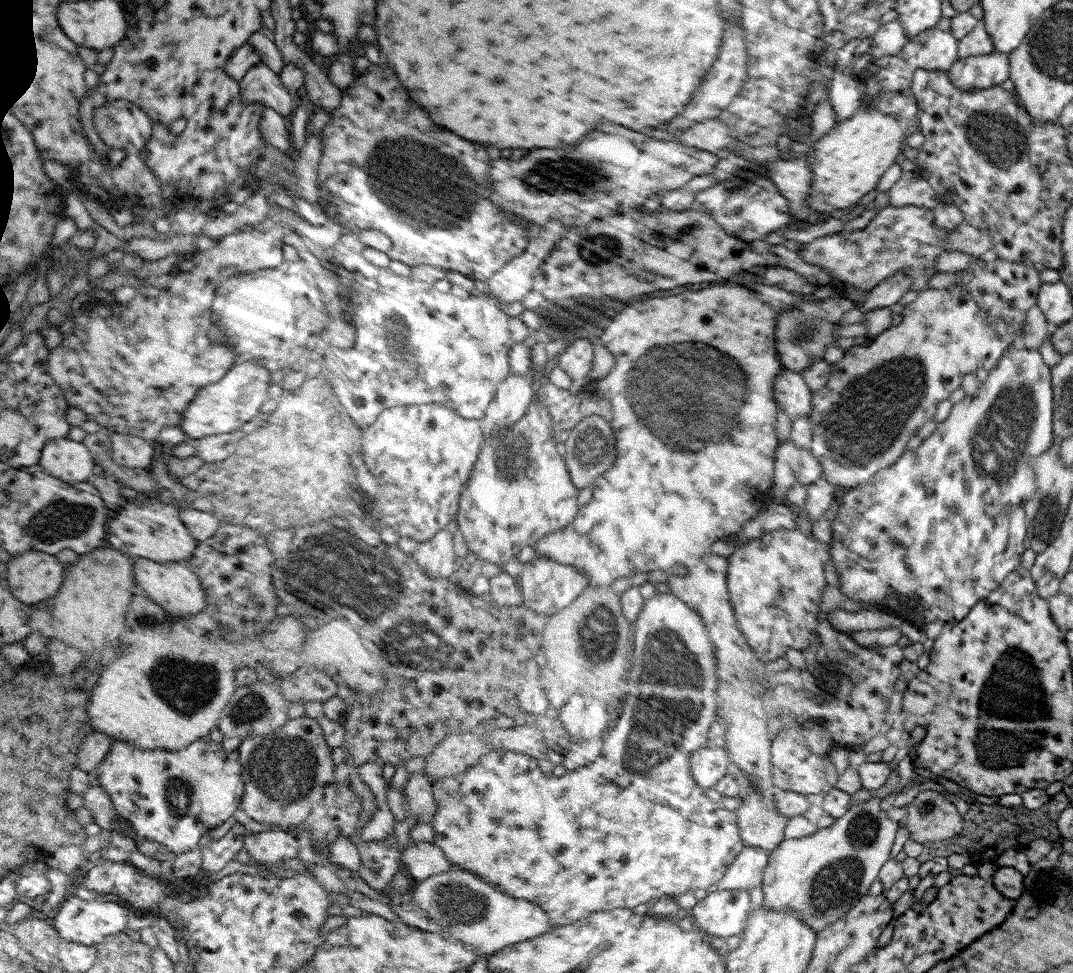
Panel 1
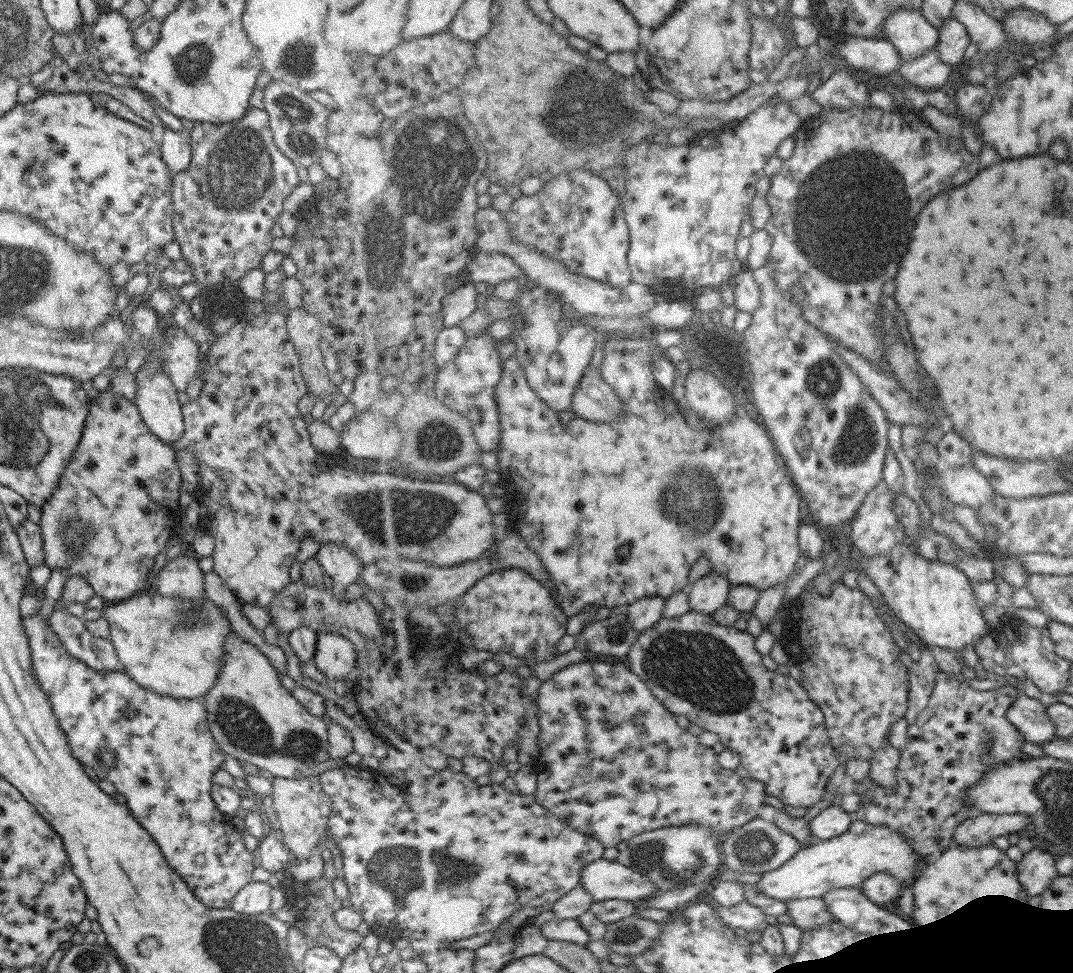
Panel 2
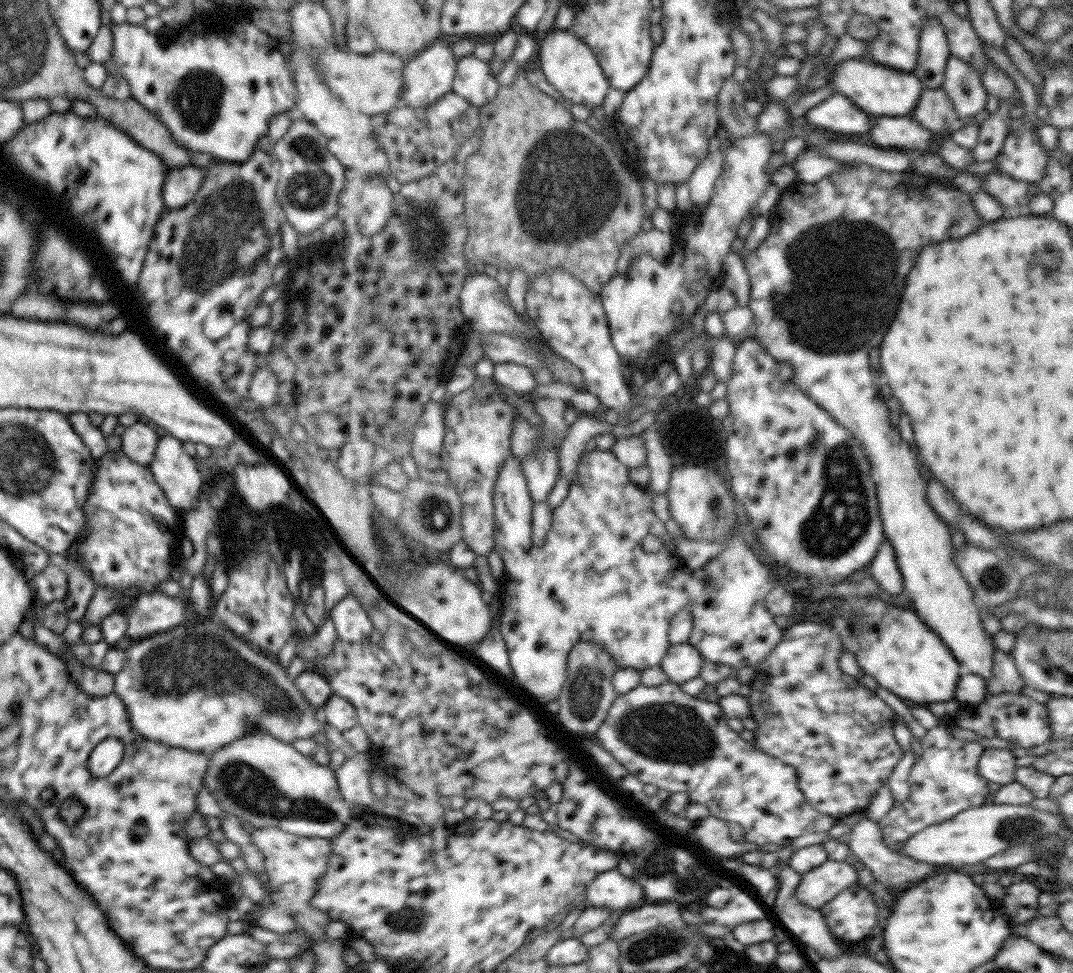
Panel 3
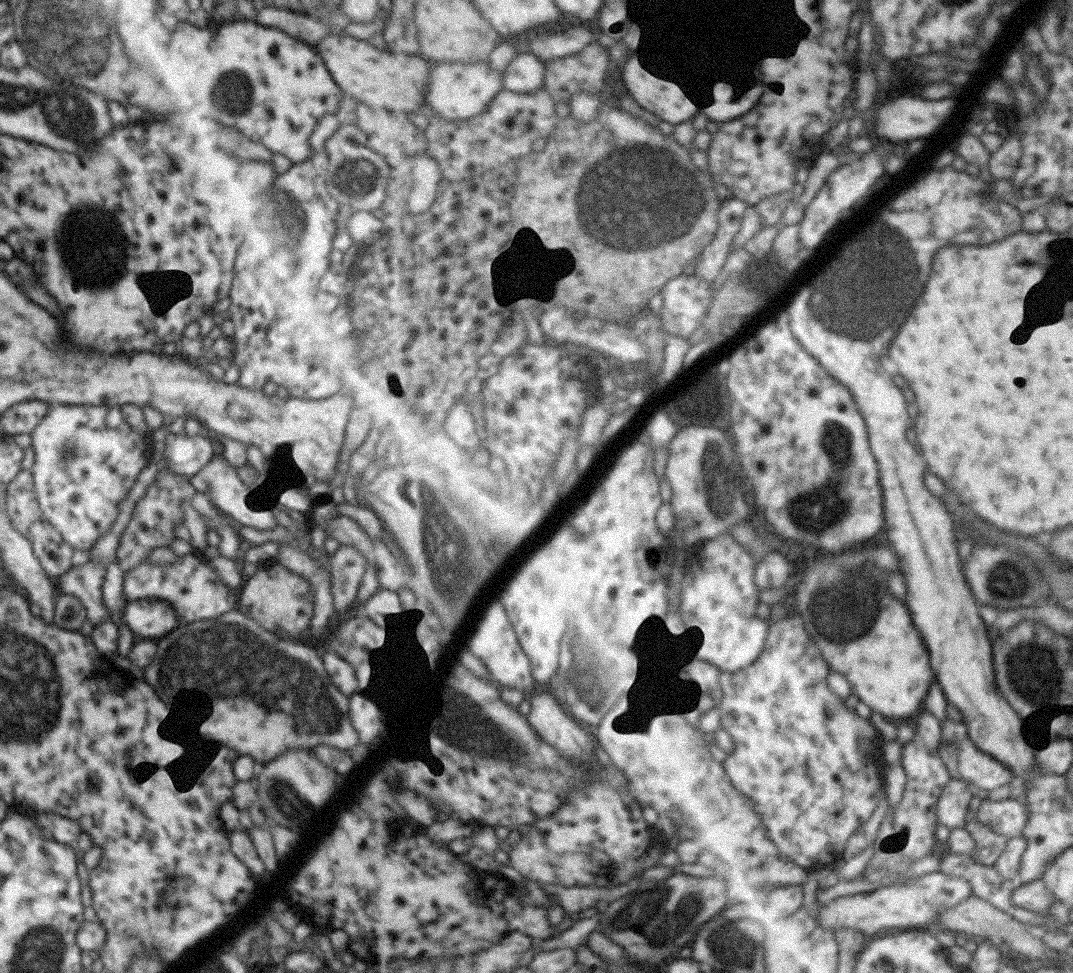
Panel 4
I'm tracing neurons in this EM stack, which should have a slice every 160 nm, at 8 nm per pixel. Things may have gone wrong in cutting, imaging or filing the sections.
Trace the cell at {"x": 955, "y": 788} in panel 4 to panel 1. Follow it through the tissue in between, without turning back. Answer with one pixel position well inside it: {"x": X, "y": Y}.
{"x": 978, "y": 71}

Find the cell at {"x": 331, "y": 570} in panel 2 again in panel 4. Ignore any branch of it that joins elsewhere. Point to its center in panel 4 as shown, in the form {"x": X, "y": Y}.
{"x": 384, "y": 608}

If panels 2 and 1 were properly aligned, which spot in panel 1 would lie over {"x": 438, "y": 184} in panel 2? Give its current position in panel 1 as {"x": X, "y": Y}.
{"x": 358, "y": 578}

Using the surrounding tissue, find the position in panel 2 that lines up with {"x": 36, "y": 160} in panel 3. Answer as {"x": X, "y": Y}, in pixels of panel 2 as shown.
{"x": 52, "y": 132}

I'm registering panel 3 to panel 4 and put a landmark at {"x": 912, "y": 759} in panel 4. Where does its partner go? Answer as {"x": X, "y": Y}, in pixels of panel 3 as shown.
{"x": 938, "y": 729}

